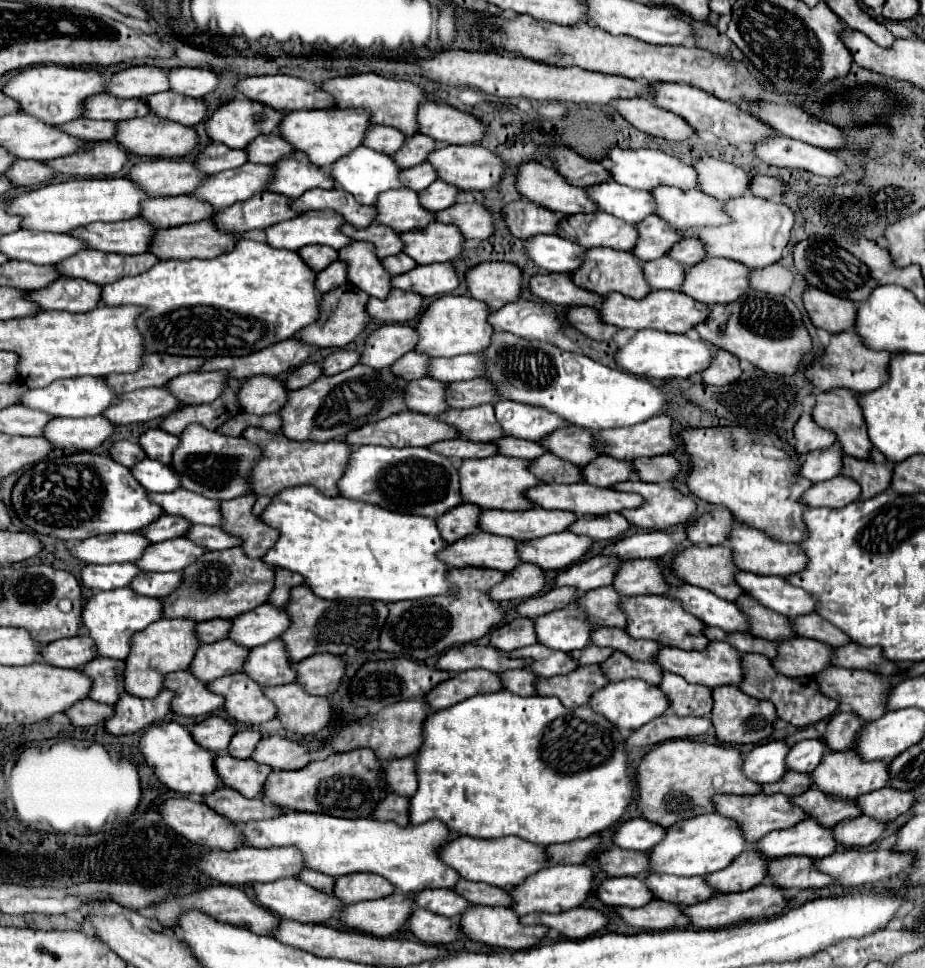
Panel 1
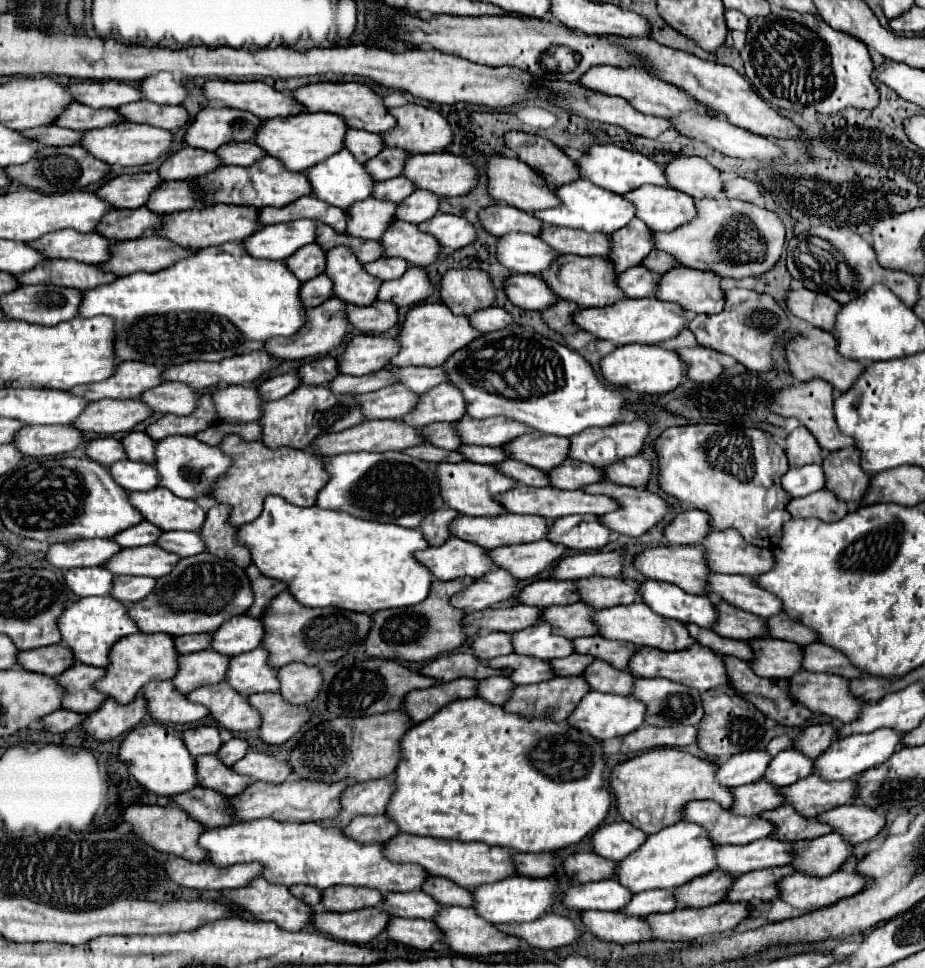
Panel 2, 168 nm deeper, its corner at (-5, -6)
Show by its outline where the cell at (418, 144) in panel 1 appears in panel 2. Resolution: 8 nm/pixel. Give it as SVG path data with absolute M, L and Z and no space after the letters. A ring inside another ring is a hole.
M382 149L378 157L372 157L364 165L366 165L366 171L374 177L374 181L386 181L386 179L402 175L402 167L408 155L410 153L402 149Z

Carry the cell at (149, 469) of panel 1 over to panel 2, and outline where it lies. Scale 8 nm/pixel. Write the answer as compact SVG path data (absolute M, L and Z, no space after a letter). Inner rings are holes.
M118 461L118 465L108 467L110 475L122 489L126 491L148 491L158 487L158 473L154 465L150 463L138 463L138 461Z

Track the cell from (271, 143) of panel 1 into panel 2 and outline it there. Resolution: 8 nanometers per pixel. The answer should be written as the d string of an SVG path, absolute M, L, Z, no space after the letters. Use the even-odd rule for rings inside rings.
M252 141L248 143L226 143L222 145L222 149L214 151L218 155L218 159L224 165L242 165L242 167L250 167L252 163L256 163L258 159L262 159L266 153Z

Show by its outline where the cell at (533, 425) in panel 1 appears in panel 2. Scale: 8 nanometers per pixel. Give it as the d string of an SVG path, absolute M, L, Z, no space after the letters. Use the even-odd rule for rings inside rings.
M464 415L456 421L454 431L462 437L464 445L504 445L514 437L520 437L528 431L526 425L510 421L506 417L490 417L490 419L472 419Z

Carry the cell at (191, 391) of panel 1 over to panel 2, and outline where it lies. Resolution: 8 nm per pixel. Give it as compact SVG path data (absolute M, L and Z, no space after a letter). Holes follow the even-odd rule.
M160 383L158 387L142 393L138 399L150 405L152 413L160 415L190 415L196 409L196 391L182 383Z

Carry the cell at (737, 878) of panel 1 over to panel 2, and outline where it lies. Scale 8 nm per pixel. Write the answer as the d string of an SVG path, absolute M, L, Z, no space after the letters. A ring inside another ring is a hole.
M714 869L702 877L694 877L694 881L688 881L686 885L680 885L674 893L678 893L682 907L708 907L724 899L732 881L730 875Z

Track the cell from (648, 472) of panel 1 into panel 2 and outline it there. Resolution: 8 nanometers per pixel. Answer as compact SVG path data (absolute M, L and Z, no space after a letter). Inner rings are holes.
M628 457L626 461L618 461L618 465L608 465L602 473L606 473L608 481L642 489L650 479L652 463L644 457Z

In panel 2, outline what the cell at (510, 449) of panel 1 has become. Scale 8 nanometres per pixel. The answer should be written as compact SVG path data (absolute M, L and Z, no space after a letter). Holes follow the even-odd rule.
M462 445L462 449L458 449L458 453L462 453L472 463L500 463L500 461L508 459L504 449L484 447L484 445Z

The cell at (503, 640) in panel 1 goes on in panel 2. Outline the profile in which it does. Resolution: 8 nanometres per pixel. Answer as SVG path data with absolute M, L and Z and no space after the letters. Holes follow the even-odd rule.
M482 633L472 641L470 647L480 661L488 661L498 655L508 655L514 651L508 633Z

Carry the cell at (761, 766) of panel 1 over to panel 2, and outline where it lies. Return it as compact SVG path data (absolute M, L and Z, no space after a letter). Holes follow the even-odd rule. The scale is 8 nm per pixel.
M744 751L744 753L730 755L728 759L718 761L716 781L724 787L754 783L762 779L770 759L772 757L766 751Z

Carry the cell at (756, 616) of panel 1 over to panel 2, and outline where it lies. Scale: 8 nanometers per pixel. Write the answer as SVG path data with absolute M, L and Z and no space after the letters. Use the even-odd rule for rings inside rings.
M716 601L714 609L718 613L712 631L730 639L754 639L766 635L766 621L762 617L754 617L742 609L730 607L726 601Z

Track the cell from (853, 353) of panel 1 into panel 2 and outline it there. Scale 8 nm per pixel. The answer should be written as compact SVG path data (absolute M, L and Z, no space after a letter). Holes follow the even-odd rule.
M810 329L808 333L800 333L792 337L786 343L786 361L788 361L790 375L796 377L796 381L810 381L818 377L818 379L828 381L836 391L848 391L854 379L858 379L860 373L864 371L864 367L858 361L838 355L834 335L822 329Z

